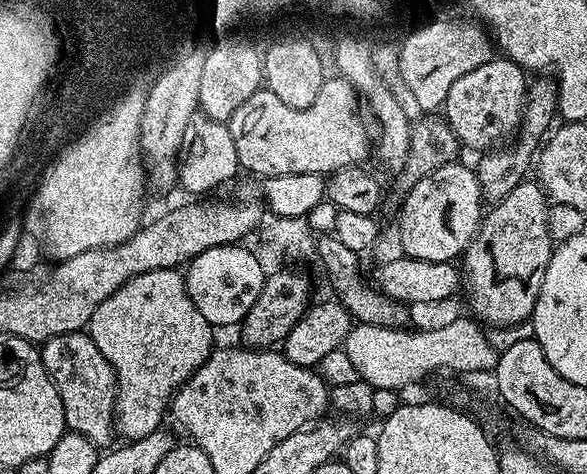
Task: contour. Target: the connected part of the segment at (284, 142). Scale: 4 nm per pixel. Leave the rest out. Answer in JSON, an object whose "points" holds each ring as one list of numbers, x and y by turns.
{"points":[[327,78,322,83,316,102,307,108,293,108,280,102,276,94,263,86,248,102,236,109,229,118,232,143,236,145,236,158,239,169,255,172,258,178,288,174,333,174,344,167,361,165,365,156,372,152,372,136,366,133,366,124,358,113,360,97,348,81,341,78]]}

